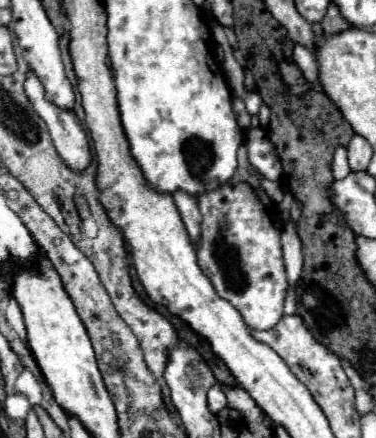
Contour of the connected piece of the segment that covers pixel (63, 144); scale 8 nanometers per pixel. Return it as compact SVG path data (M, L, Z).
M29 74L25 80L25 92L33 104L33 110L45 120L53 144L63 158L63 162L73 170L73 172L83 172L91 160L91 146L87 140L85 130L81 128L79 120L75 114L57 108L55 104L49 104L43 96L41 82L37 80L35 74Z

